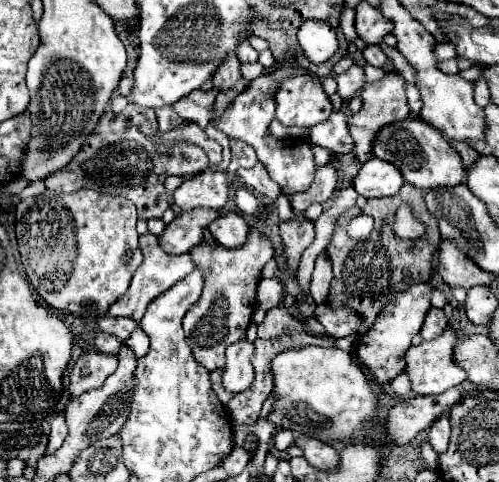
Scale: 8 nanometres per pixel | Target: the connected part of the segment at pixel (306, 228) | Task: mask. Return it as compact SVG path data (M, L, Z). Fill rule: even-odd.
M293 218L293 220L281 222L279 234L281 234L281 240L283 240L283 256L287 260L287 268L289 268L289 272L297 272L297 264L299 264L303 250L315 238L313 222L305 220L305 218L299 218L299 220Z

